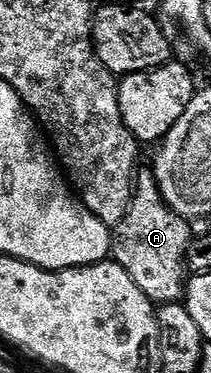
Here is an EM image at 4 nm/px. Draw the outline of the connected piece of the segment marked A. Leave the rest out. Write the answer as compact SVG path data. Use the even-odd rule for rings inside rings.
M140 171L135 178L135 187L131 197L131 205L127 208L125 218L114 225L111 237L110 259L139 289L151 299L151 303L178 304L185 296L185 281L189 276L186 265L187 250L193 239L192 221L184 216L178 216L167 207L163 196L159 193L159 183L154 171Z

